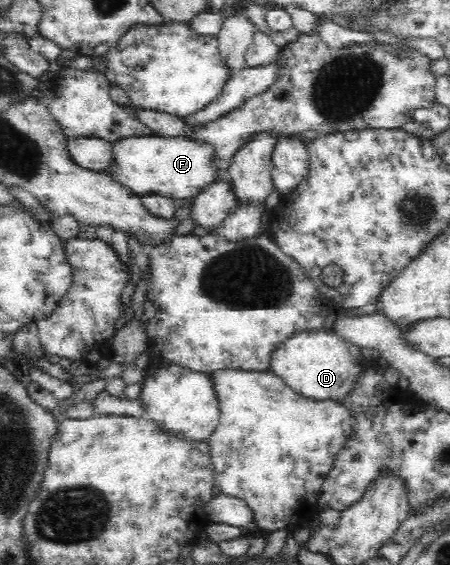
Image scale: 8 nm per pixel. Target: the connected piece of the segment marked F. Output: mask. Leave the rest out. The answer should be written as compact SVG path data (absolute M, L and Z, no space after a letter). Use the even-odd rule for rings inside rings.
M158 136L126 137L112 143L112 164L105 173L119 186L142 198L160 195L170 199L196 197L206 186L220 180L220 174L212 161L212 149L208 145L192 143L183 137L162 138Z

